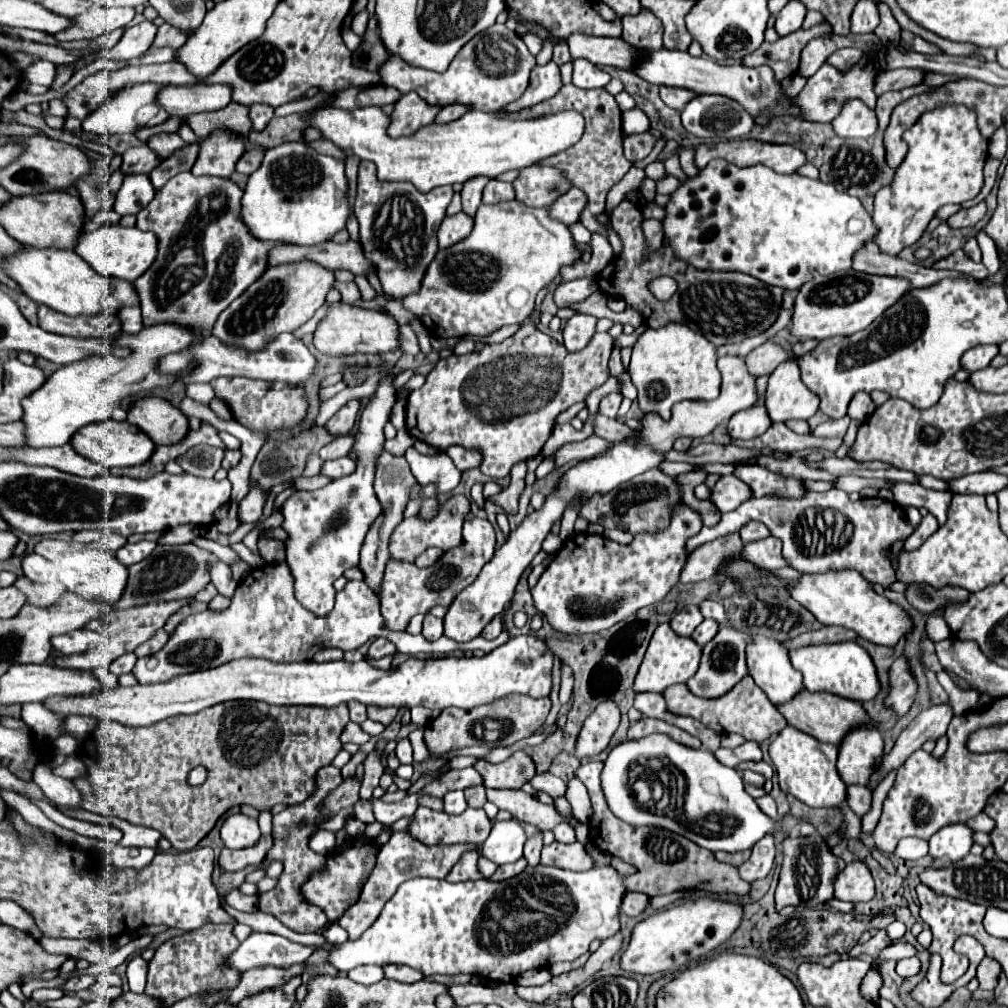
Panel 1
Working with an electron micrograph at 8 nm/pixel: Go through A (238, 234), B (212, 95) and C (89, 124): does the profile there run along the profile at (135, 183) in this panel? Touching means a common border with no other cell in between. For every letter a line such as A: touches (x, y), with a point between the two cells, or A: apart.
A: touches (148, 203)
B: apart
C: apart

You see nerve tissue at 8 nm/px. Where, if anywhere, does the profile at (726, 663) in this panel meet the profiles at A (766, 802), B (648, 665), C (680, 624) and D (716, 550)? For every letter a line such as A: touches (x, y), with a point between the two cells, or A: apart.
A: apart
B: touches (697, 668)
C: apart
D: apart

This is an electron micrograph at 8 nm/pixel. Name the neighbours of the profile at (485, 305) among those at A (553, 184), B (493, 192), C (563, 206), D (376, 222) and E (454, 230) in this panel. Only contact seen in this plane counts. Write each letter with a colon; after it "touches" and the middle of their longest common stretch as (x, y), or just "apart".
A: touches (529, 206)
B: touches (498, 202)
C: touches (555, 218)
D: touches (422, 277)
E: touches (460, 239)

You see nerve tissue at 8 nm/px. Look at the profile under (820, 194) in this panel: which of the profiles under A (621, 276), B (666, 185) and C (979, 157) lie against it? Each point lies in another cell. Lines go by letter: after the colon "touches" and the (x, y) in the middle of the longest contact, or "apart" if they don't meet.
A: touches (719, 270)
B: touches (675, 188)
C: touches (874, 226)

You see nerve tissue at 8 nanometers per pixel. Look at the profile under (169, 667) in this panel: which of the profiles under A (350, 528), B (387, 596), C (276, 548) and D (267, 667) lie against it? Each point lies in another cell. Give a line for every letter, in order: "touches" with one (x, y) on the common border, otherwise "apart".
A: touches (300, 602)
B: touches (383, 618)
C: touches (276, 563)
D: touches (223, 664)

